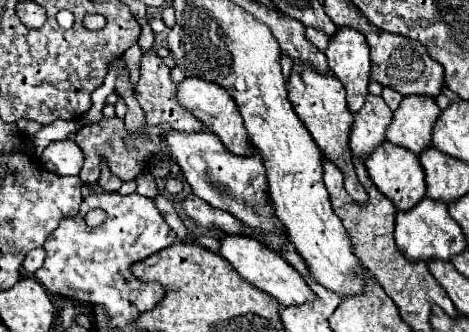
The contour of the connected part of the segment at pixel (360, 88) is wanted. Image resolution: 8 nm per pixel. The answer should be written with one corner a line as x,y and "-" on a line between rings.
339,27
329,39
325,57
331,73
343,83
347,91
347,105
351,113
357,113
367,97
367,83
371,71
369,45
357,29

